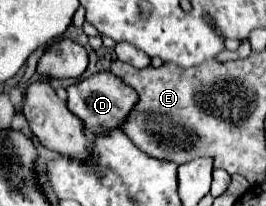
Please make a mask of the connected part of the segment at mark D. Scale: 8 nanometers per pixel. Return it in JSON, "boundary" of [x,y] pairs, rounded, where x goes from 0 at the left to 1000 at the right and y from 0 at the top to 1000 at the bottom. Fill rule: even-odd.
{"boundary":[[[380,345],[365,364],[342,364],[282,413],[267,413],[252,432],[252,461],[259,461],[259,481],[252,481],[259,529],[297,578],[312,578],[320,626],[350,655],[387,655],[402,636],[455,617],[455,597],[470,597],[470,578],[485,568],[485,539],[515,510],[515,451],[410,345]]]}

